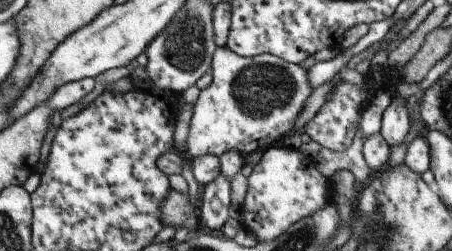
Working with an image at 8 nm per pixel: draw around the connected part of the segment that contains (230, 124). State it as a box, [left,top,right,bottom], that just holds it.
[185,45,313,160]

